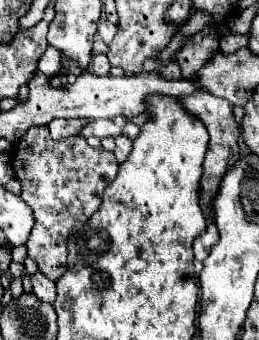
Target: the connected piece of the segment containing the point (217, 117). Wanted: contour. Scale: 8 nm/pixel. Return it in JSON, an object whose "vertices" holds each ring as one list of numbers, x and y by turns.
{"vertices":[[197,90,195,94,191,96,183,96,179,98,179,102,183,104,183,108,195,116,197,120,201,120,211,136,209,140,209,150,207,150,207,156,205,156,205,162,203,162,203,176,201,176,201,188,199,188,199,194,201,194,201,204,205,204,203,212,205,212,205,218,207,222,213,222,213,214,211,214,211,206,213,206,213,198,217,196,219,192,219,186,221,186,221,178,225,176,225,172,239,160,239,124,233,116,233,110,231,110,231,104,225,102,223,98,217,98,217,96,211,96,203,90]]}

